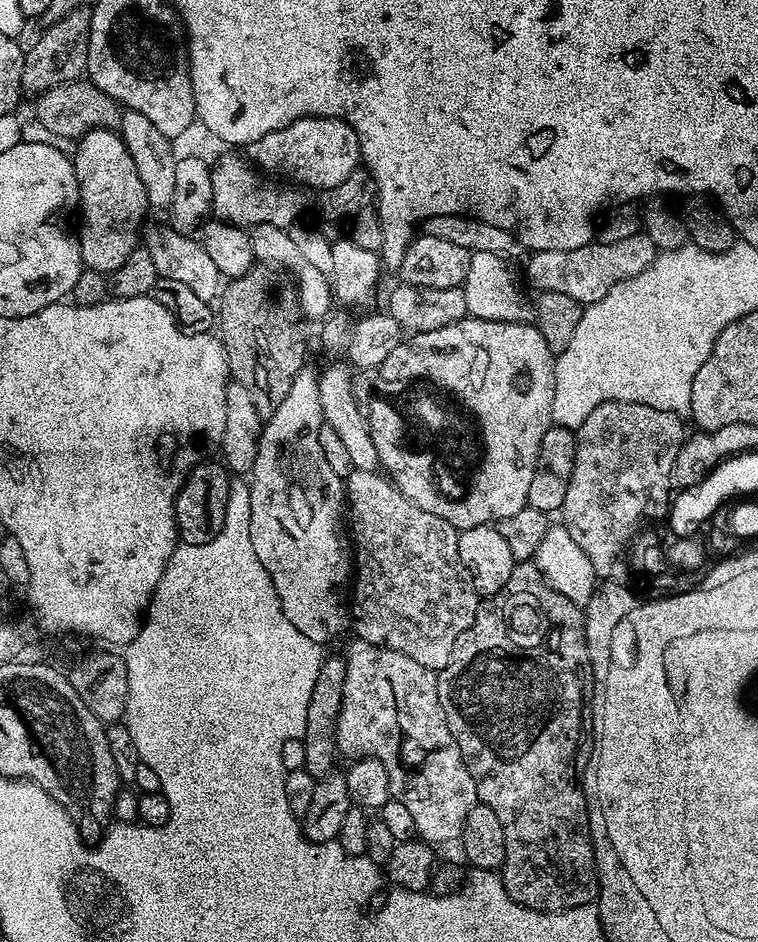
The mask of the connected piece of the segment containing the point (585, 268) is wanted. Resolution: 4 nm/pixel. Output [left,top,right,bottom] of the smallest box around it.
[528,230,658,306]

